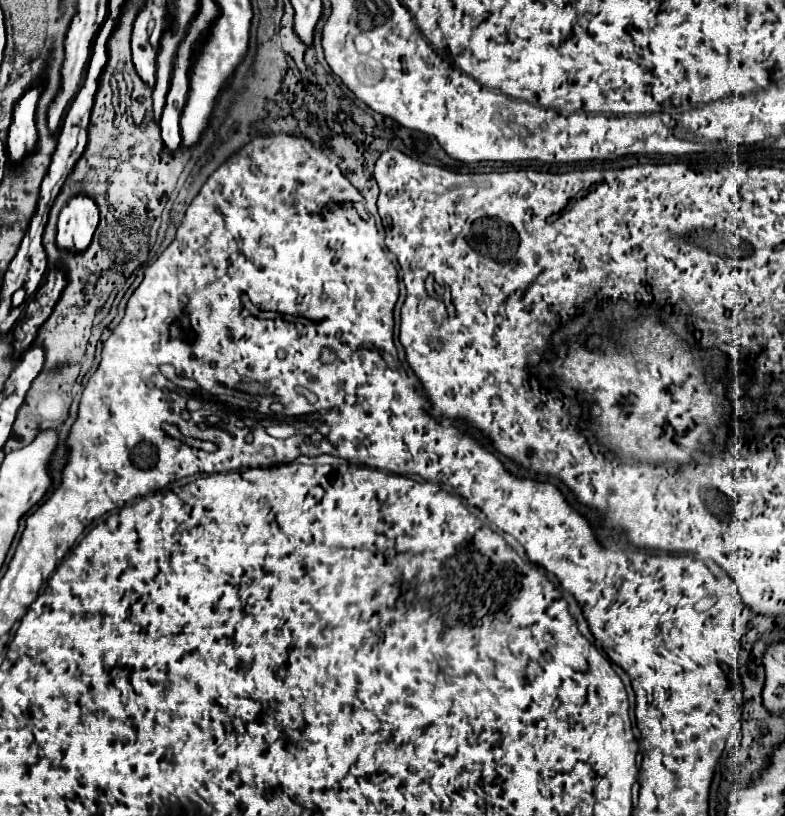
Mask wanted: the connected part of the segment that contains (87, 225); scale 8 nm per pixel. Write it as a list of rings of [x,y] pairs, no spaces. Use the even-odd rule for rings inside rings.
[[[76,196],[70,200],[58,218],[56,246],[70,254],[84,252],[98,226],[98,208],[88,196]]]

